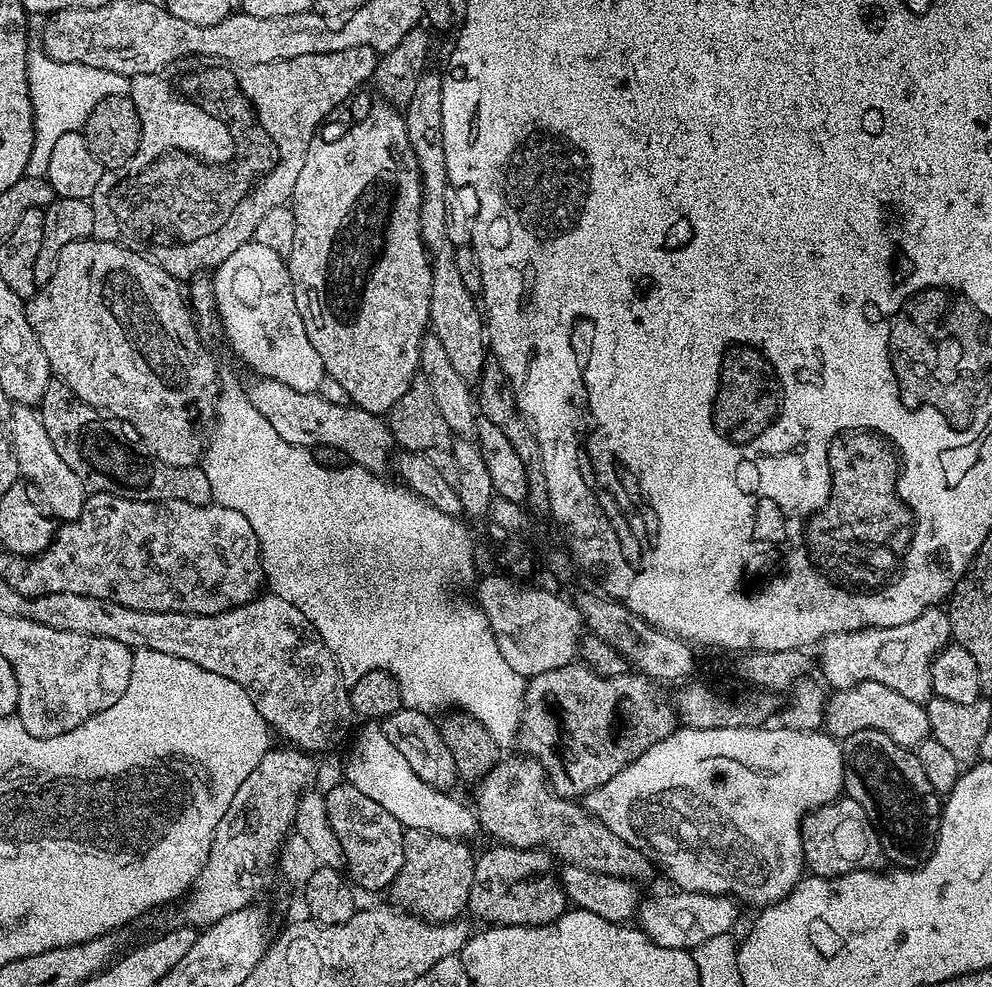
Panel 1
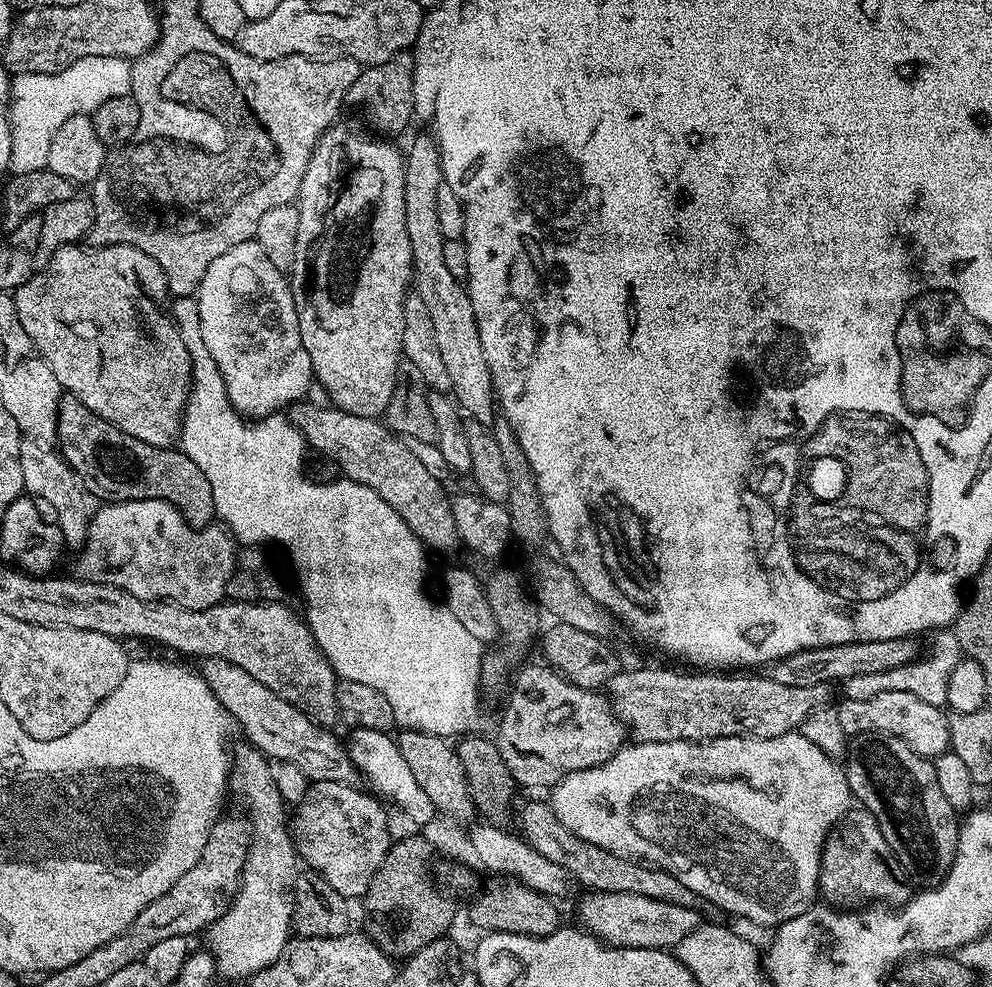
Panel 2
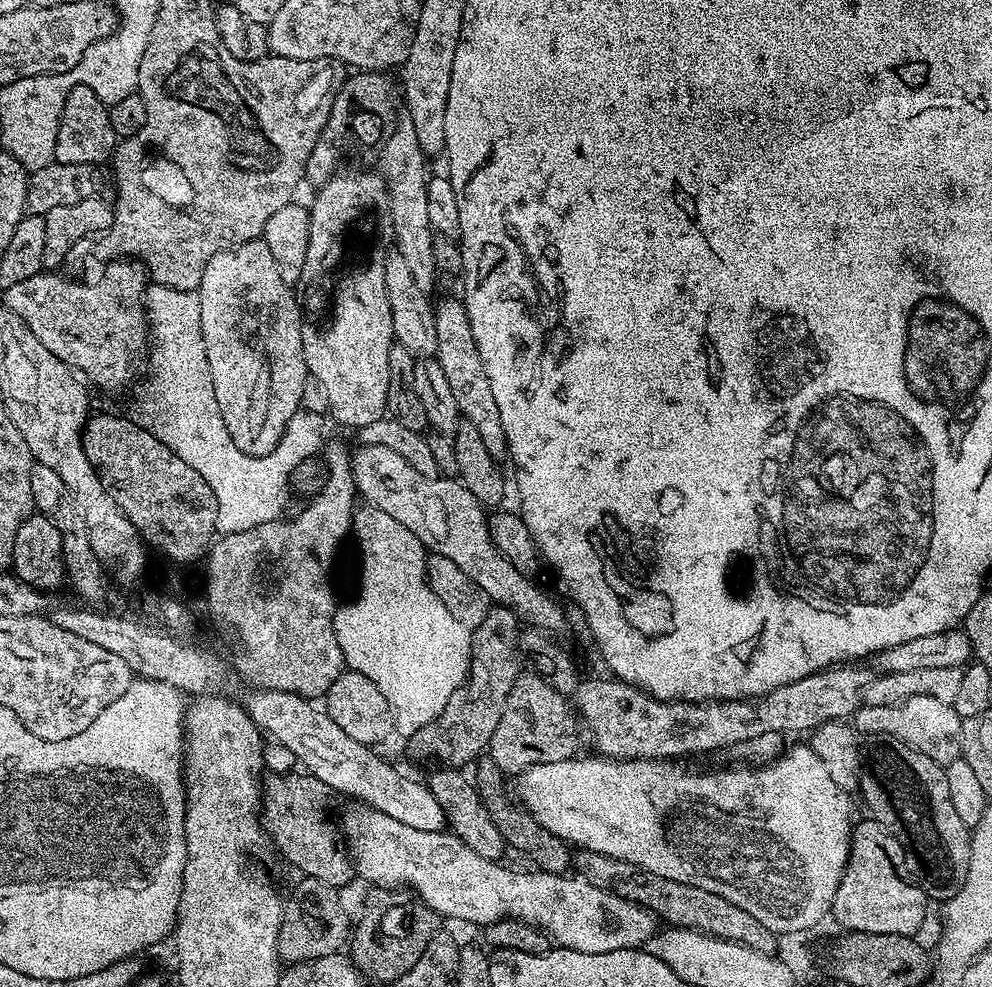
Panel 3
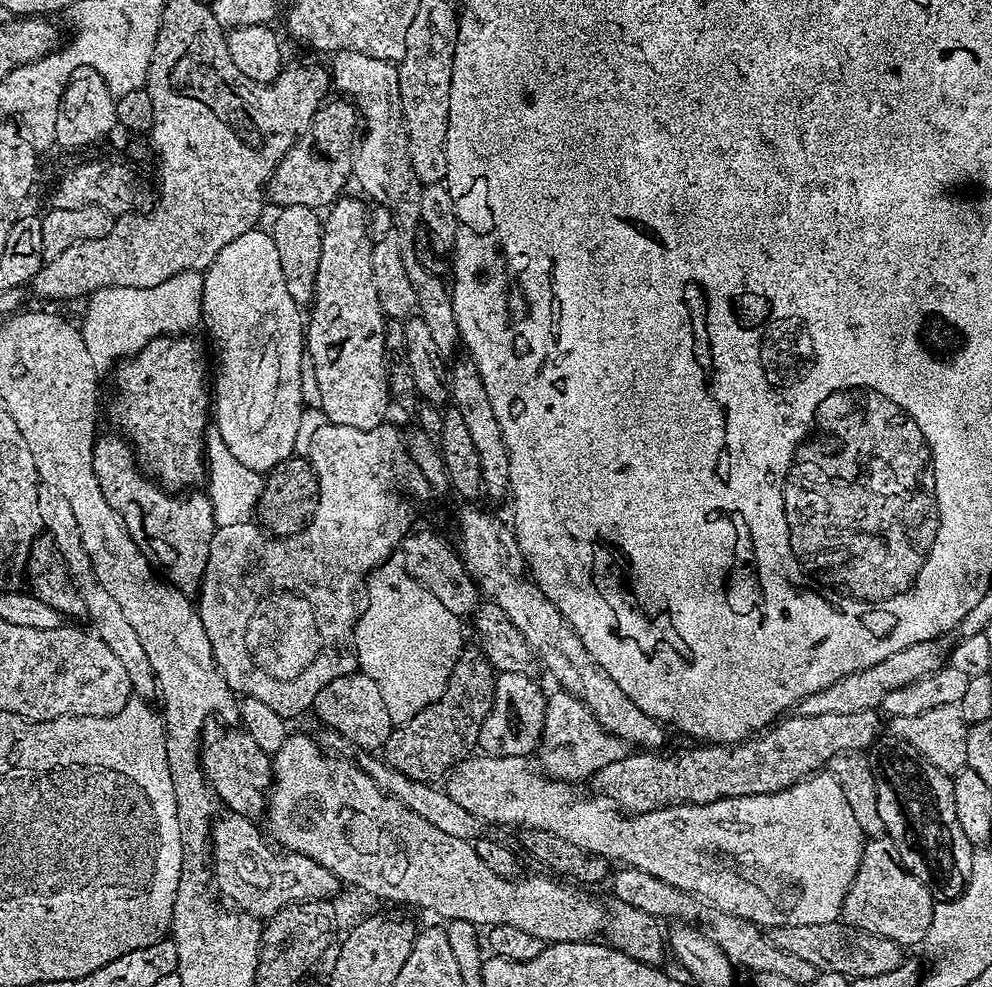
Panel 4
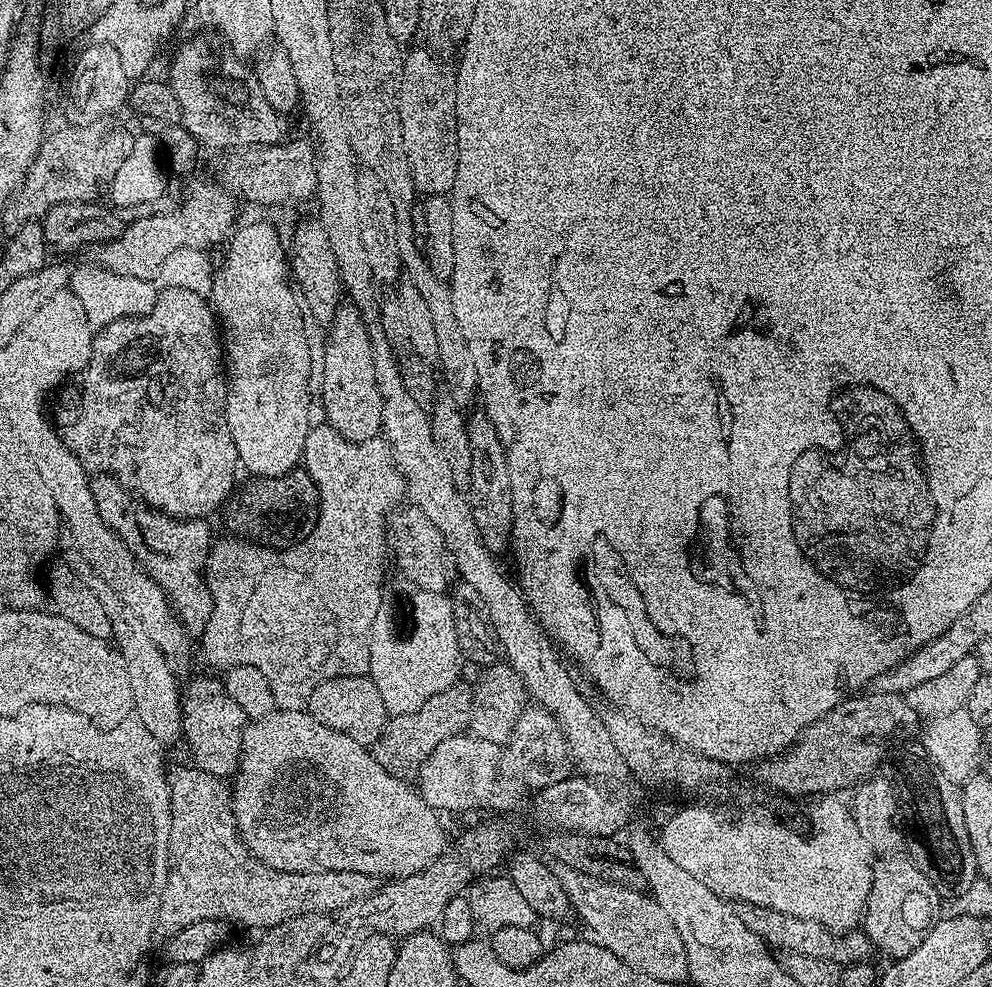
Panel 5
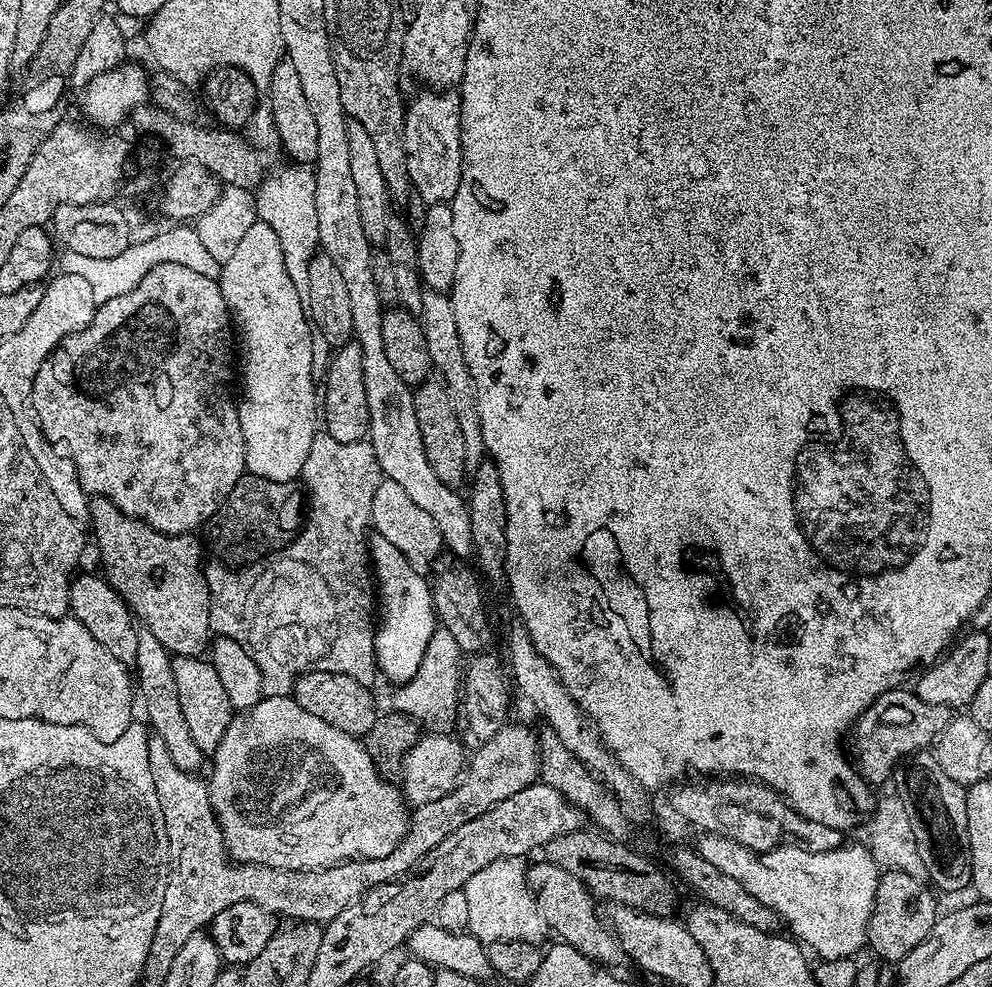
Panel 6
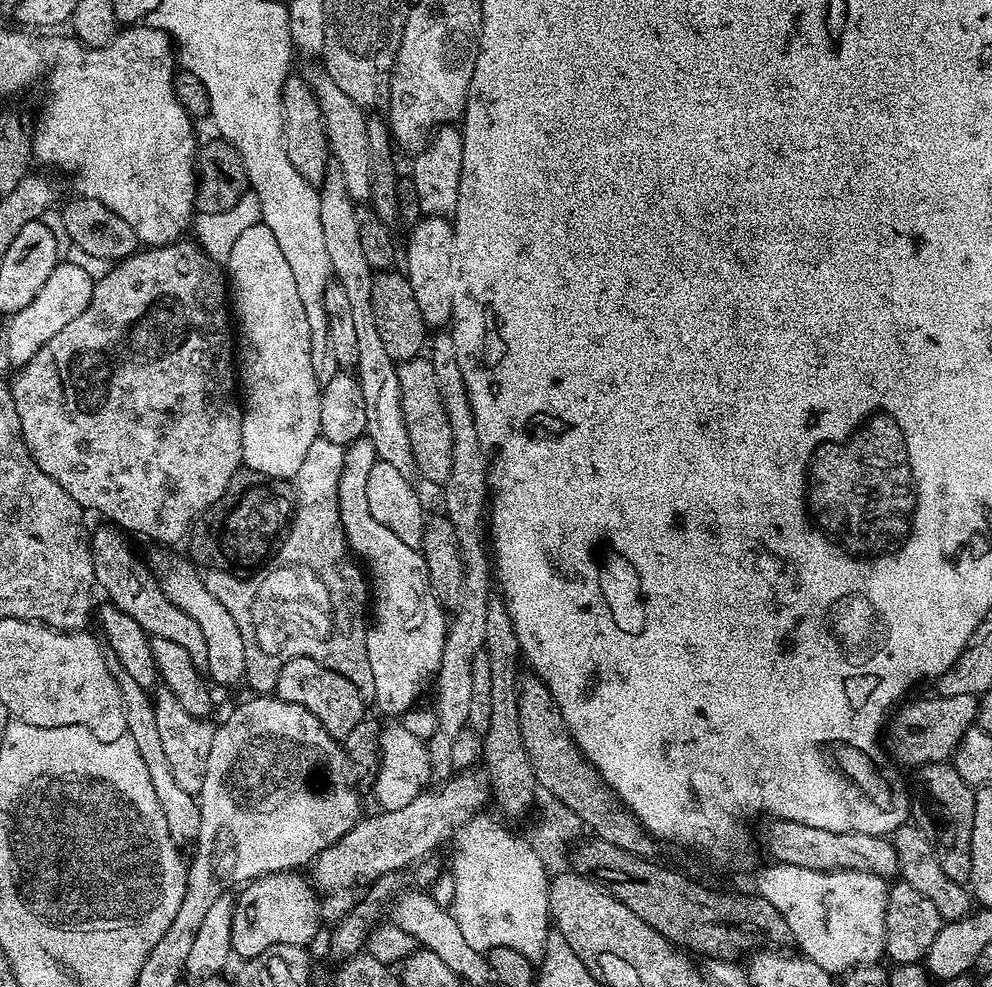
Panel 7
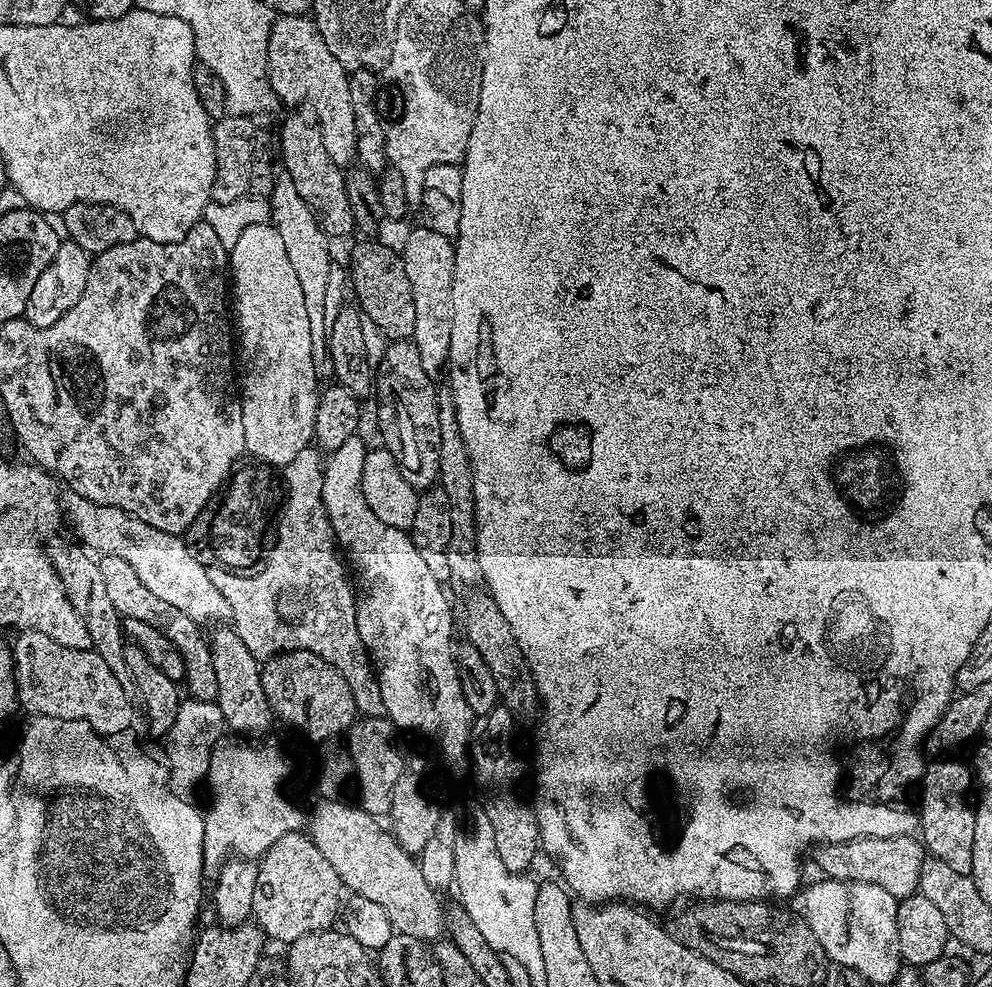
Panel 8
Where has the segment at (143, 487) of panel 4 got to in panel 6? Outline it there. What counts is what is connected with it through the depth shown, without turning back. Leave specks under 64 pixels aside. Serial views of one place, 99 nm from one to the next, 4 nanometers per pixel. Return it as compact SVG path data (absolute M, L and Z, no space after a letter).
M101 496L89 499L88 520L100 551L102 575L124 599L132 616L147 632L154 634L172 656L203 657L209 651L213 630L210 590L204 577L205 569L200 564L201 541L192 534L162 534L127 516L114 502Z

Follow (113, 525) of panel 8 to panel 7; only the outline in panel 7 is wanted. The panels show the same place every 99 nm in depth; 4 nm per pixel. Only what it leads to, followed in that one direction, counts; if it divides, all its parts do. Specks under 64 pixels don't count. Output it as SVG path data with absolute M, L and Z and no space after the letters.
M172 556L169 560L161 562L160 568L158 567L160 589L164 591L166 598L170 598L170 602L174 602L174 606L178 606L178 610L186 610L186 614L190 614L190 618L194 618L194 622L198 622L198 627L202 629L208 655L206 672L211 683L213 685L241 683L247 670L246 648L242 644L241 631L238 630L229 611L207 590L204 577L198 571L197 565L187 559L184 560Z

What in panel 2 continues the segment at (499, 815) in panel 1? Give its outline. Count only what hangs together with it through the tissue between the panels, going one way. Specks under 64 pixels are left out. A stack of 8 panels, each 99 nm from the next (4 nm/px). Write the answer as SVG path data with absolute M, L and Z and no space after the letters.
M532 800L520 808L519 835L542 858L550 858L562 865L573 881L585 884L585 889L594 892L621 892L622 894L642 894L646 898L658 898L662 902L674 902L678 906L696 908L698 897L689 888L682 886L678 878L671 876L669 872L661 872L659 868L627 856L619 856L610 850L604 850L602 846L596 846L594 842L586 842L578 838L578 834L570 834L566 826L554 814L551 803L540 800Z

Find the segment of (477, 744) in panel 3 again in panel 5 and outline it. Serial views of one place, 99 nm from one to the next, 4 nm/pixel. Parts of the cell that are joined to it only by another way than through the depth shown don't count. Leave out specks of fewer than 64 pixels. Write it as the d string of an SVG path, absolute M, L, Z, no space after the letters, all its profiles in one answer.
M457 682L447 692L439 692L422 702L422 706L410 714L392 716L376 743L371 745L370 751L386 774L399 780L415 781L426 758L430 758L430 754L434 754L434 750L438 750L446 738L454 738L469 731L471 713L471 687L467 683Z

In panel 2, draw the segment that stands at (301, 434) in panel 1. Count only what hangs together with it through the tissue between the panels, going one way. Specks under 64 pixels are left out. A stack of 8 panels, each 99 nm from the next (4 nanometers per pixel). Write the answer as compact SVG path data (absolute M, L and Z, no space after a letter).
M300 402L291 409L293 425L304 435L305 445L311 451L330 454L338 462L341 473L347 479L362 486L370 486L378 498L386 498L394 510L414 530L417 538L433 553L448 552L461 543L455 528L450 496L444 493L441 481L410 450L407 443L374 416L359 416L344 412L341 408L315 408L310 403Z

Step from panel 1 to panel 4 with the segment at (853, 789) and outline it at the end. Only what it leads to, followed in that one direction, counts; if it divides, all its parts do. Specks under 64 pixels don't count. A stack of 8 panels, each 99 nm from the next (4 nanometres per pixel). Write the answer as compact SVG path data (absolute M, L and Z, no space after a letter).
M895 738L877 739L867 753L868 761L874 774L874 786L878 806L882 814L882 826L889 840L898 846L900 863L914 878L921 880L932 889L940 900L956 900L964 892L972 873L973 841L966 838L966 830L958 823L958 810L954 810L954 786L952 777L942 770L930 766L918 750L914 750L905 742Z

